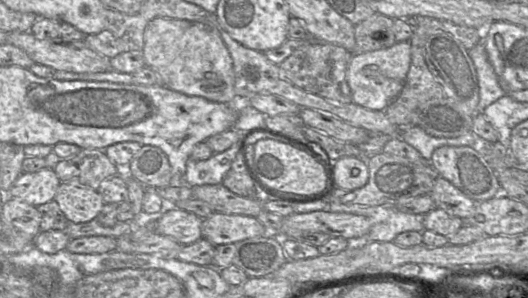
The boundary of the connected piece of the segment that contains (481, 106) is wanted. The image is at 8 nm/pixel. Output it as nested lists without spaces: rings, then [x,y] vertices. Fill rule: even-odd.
[[[480,40],[468,53],[474,63],[478,77],[478,112],[482,112],[487,106],[504,96],[505,92],[500,87],[493,66],[488,59],[485,40]]]

